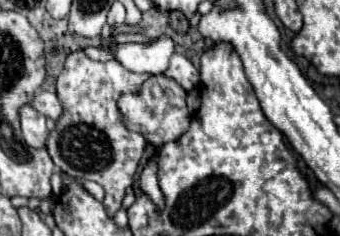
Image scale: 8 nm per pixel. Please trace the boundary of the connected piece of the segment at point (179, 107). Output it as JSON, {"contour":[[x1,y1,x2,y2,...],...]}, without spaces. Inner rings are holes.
{"contour":[[151,76,141,94,125,94,121,96,119,100,119,108,121,108,121,114,123,114,123,122,125,126,129,126,129,130,135,130,139,134,143,134,147,138,147,142,153,142,157,148,163,144,163,142,169,142,169,140,177,140,187,128,189,128,189,110,185,106,185,94,183,94,183,88,167,78,167,76]]}

